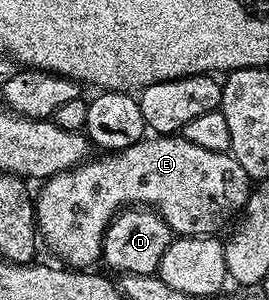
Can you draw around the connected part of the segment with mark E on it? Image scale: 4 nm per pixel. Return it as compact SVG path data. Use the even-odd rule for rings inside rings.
M178 134L145 137L137 145L124 151L104 154L103 159L88 158L87 162L65 173L52 175L34 196L35 226L42 242L56 255L60 264L71 269L91 269L100 262L103 253L103 235L121 209L132 205L156 211L171 226L176 236L215 235L242 212L247 198L253 194L253 180L237 165L230 153L213 153L200 149L193 141L185 141Z

